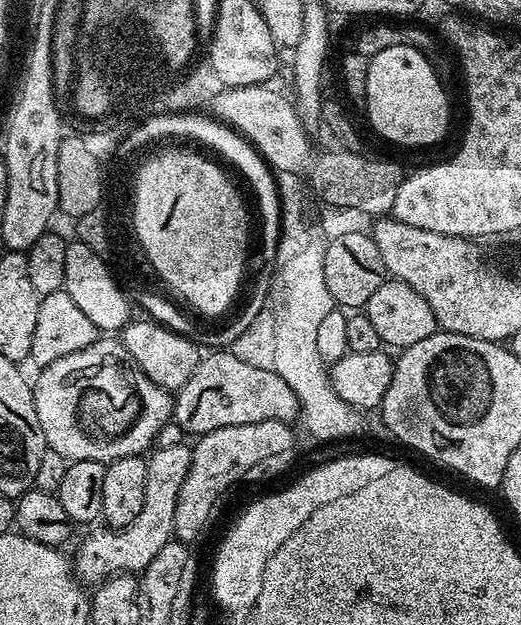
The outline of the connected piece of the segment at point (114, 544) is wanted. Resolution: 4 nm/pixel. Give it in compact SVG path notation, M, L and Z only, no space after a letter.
M184 443L170 448L155 448L147 456L146 493L138 517L134 517L130 525L119 529L92 531L81 541L76 559L74 555L74 574L81 584L99 585L114 575L139 573L146 569L146 565L150 565L150 561L154 561L158 549L162 549L162 545L173 538L174 505L178 503L178 489L182 489L182 481L191 460L192 447Z

